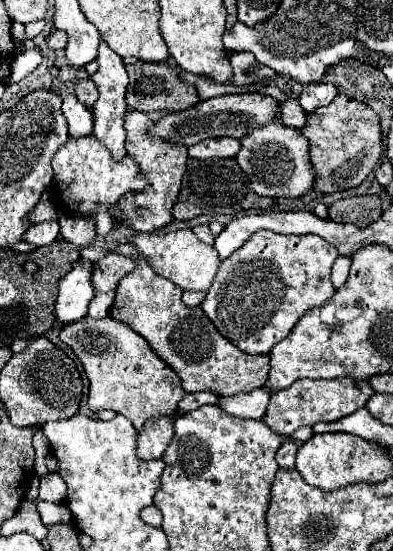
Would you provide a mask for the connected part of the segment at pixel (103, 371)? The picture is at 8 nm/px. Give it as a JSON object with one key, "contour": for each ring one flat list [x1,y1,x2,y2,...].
{"contour":[[106,316,102,320,96,318,80,318,76,322,64,324,58,338,68,344,78,360,84,364,86,376,90,382,88,392,88,408,92,412,114,410,126,416,136,430,154,416,166,416,176,410,176,404,186,394,182,390,180,376,168,368,168,364,154,354,150,344,124,322]]}

